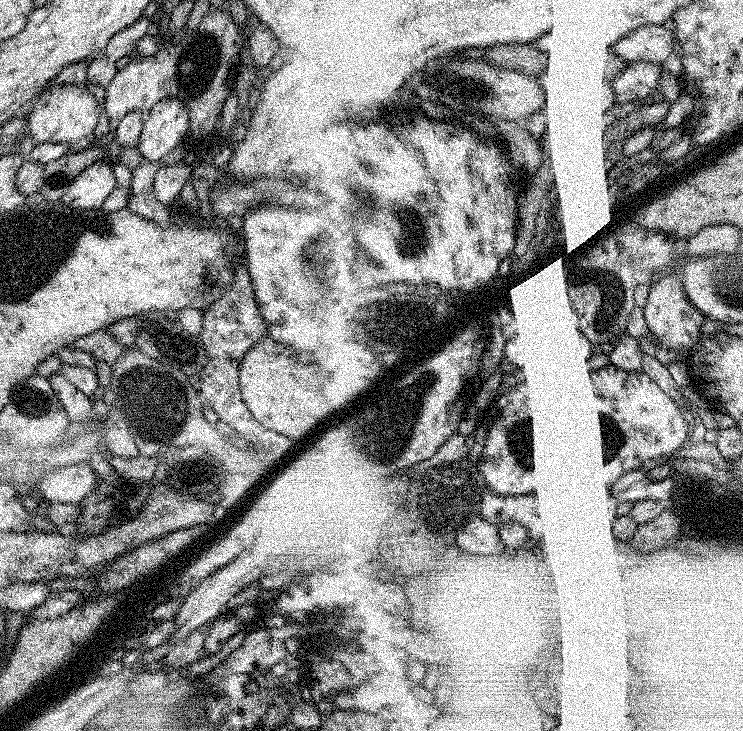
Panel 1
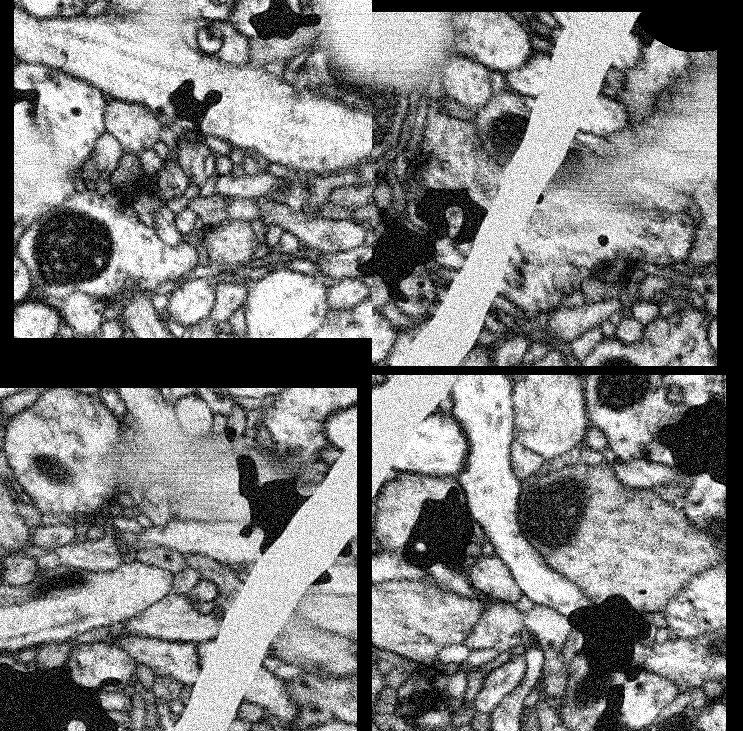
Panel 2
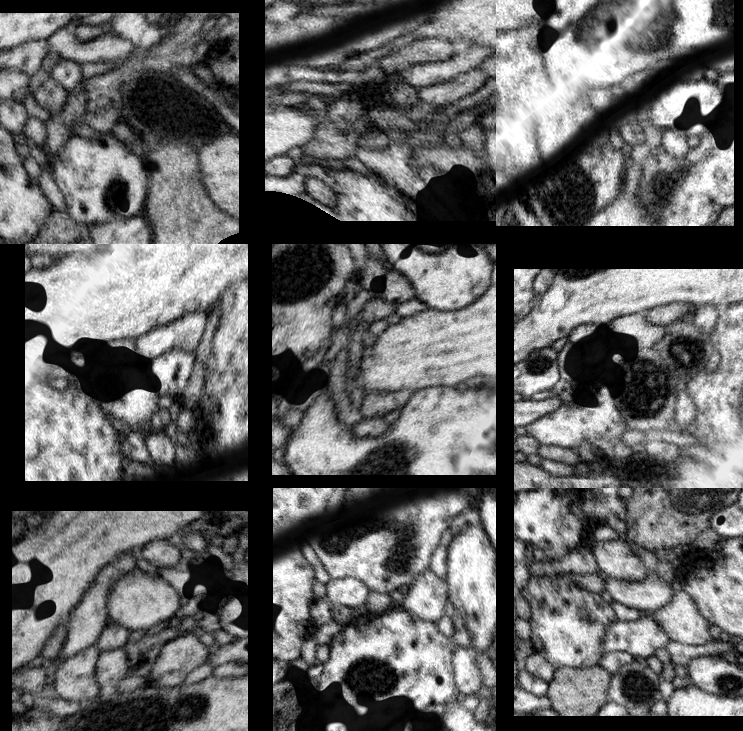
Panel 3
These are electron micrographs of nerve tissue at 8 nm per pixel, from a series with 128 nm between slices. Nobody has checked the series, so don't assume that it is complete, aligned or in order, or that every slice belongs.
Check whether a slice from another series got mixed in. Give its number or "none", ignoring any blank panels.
none

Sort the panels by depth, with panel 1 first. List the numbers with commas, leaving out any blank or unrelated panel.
1, 3, 2

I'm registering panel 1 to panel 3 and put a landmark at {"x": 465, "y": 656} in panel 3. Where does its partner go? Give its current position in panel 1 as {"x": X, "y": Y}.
{"x": 678, "y": 391}

